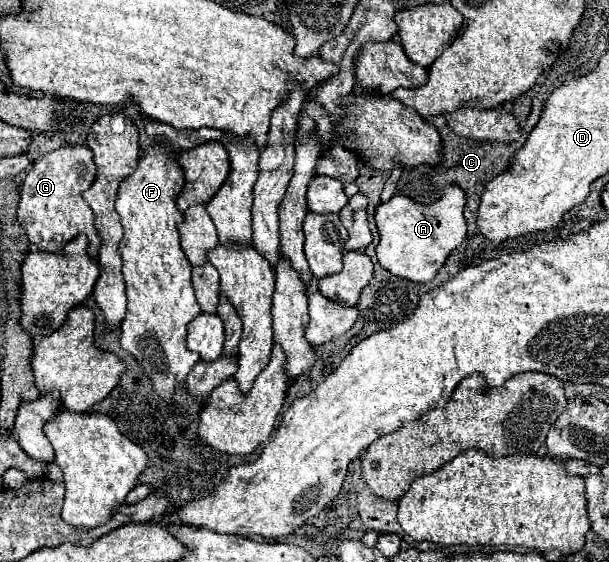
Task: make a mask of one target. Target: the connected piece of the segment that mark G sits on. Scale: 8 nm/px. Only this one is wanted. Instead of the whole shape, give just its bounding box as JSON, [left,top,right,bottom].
[17,146,99,258]

